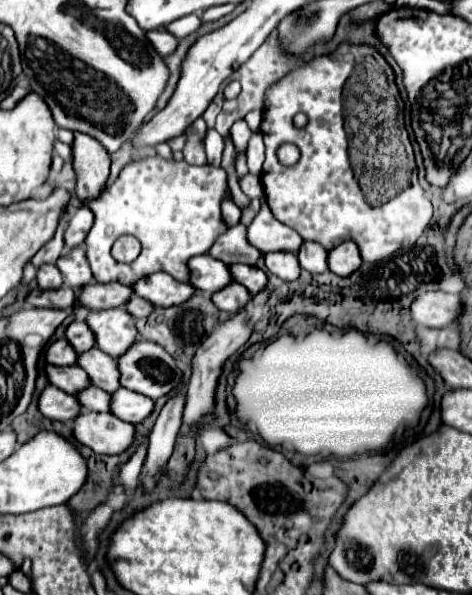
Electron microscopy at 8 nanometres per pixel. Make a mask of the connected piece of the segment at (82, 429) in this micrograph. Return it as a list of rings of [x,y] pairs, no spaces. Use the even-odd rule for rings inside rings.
[[[82,410],[72,420],[72,436],[96,454],[120,454],[134,440],[134,426],[114,414]]]

